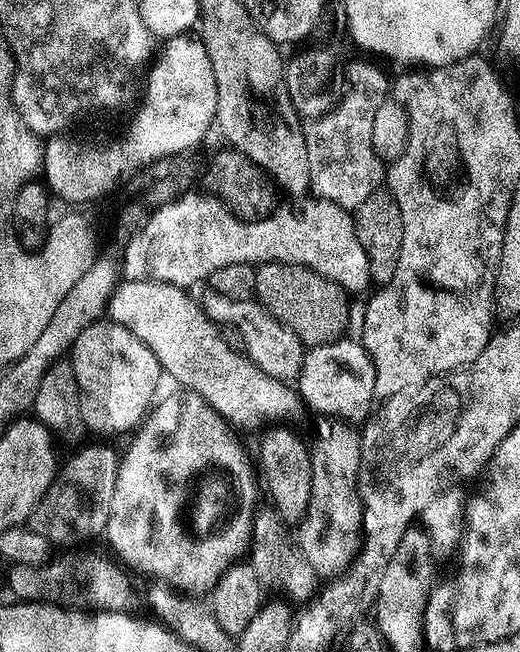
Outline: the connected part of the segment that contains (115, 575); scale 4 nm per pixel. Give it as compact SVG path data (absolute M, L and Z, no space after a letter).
M72 550L69 556L57 555L55 558L48 561L47 564L39 564L37 568L34 566L26 566L25 564L13 564L7 570L8 572L8 588L13 592L15 599L20 602L43 602L46 604L59 604L62 608L70 608L73 610L95 610L96 612L131 612L135 613L136 608L136 592L128 585L127 576L114 564L106 560L102 556L95 556L92 552L80 552L84 550Z

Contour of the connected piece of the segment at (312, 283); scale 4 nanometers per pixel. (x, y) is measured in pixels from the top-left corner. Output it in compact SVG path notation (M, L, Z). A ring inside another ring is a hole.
M261 264L256 268L255 299L278 322L294 333L301 344L329 344L341 339L348 328L349 293L330 278L297 264Z

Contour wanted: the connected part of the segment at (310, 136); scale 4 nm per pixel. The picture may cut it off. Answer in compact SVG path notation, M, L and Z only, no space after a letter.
M371 59L356 60L348 68L348 80L352 89L339 97L338 103L331 112L319 116L316 120L307 121L302 128L302 155L310 161L310 188L319 199L329 200L338 206L355 210L370 198L385 183L386 164L374 154L374 114L382 102L390 96L390 76Z

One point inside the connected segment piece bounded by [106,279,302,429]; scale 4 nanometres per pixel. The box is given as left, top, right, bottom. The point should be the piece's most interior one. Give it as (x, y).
(189, 346)

